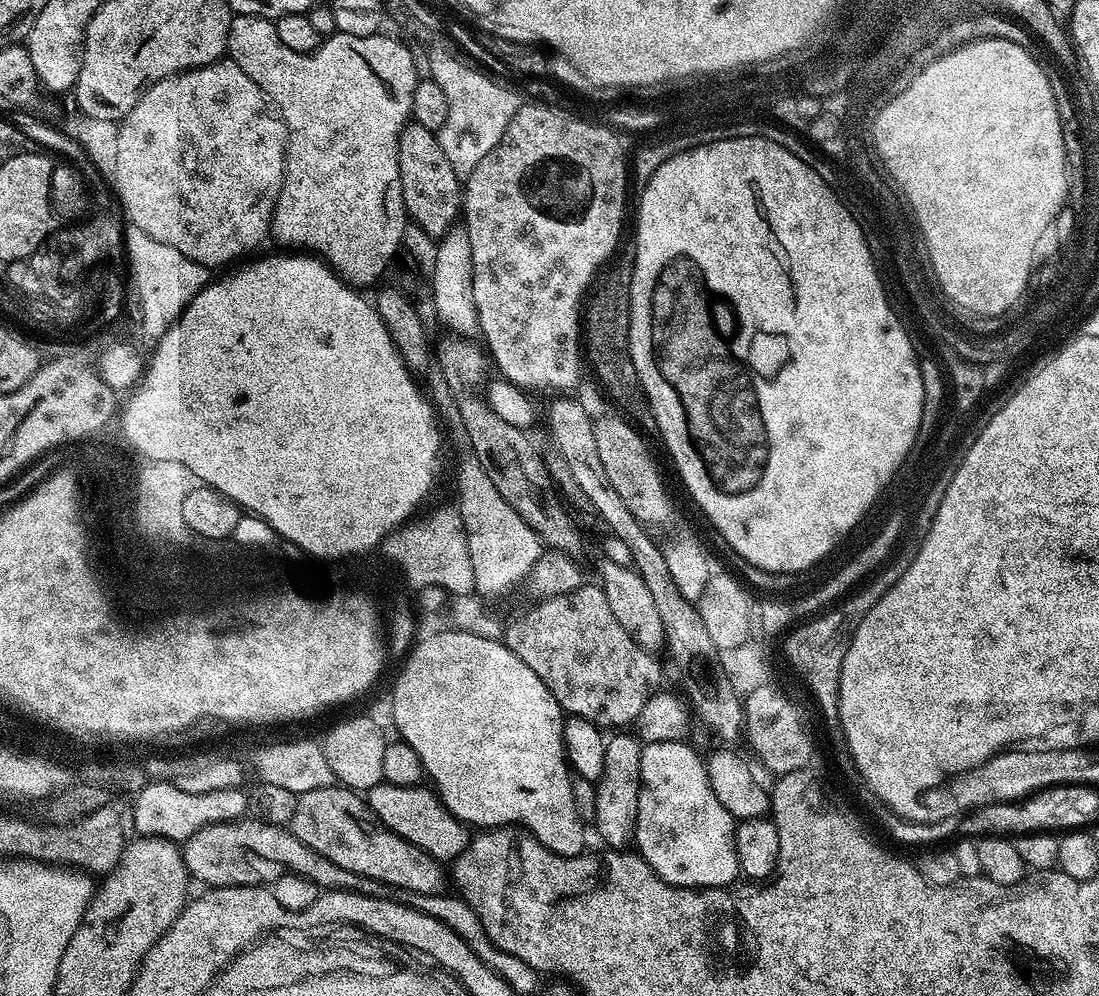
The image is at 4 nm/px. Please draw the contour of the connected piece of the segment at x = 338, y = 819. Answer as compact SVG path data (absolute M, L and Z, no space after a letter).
M333 786L299 793L290 831L310 850L322 854L322 858L330 858L334 866L387 884L389 889L442 894L449 887L450 876L445 865L426 854L426 850L406 842L406 838L398 838L394 830L382 826L359 791Z

